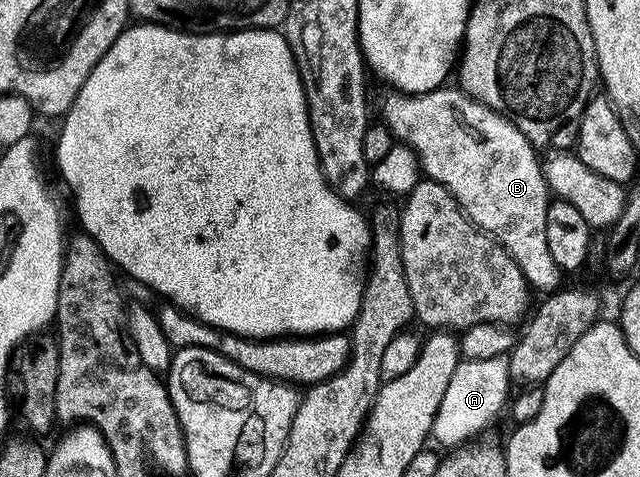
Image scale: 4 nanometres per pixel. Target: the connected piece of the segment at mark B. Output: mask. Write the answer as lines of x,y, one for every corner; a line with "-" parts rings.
447,89
432,90
430,94
391,92
383,102
381,120
391,129
396,140
418,154
420,171
452,194
466,221
479,227
484,234
491,235
511,253
528,283
536,291
559,290
561,271
557,264
553,264
553,256
549,256
549,240
545,240
549,191
540,155
506,116
490,110
484,102
470,98
461,89

